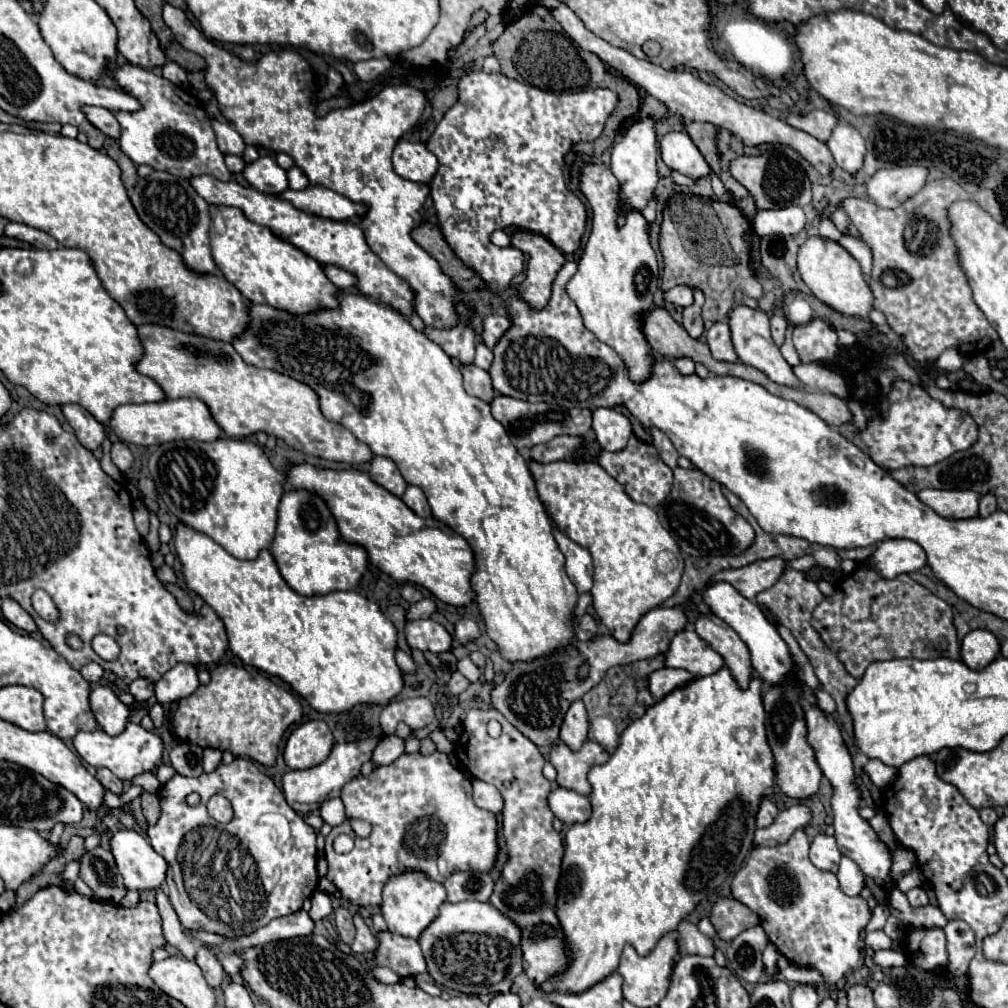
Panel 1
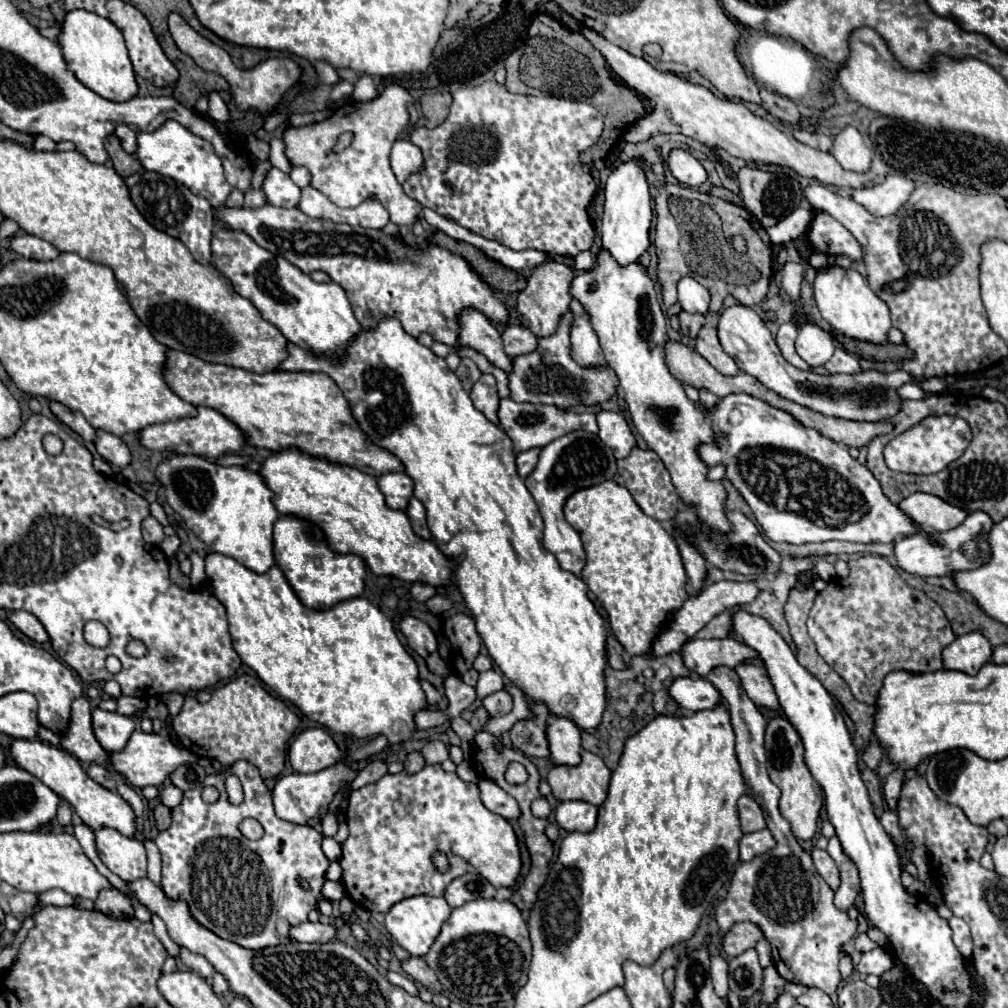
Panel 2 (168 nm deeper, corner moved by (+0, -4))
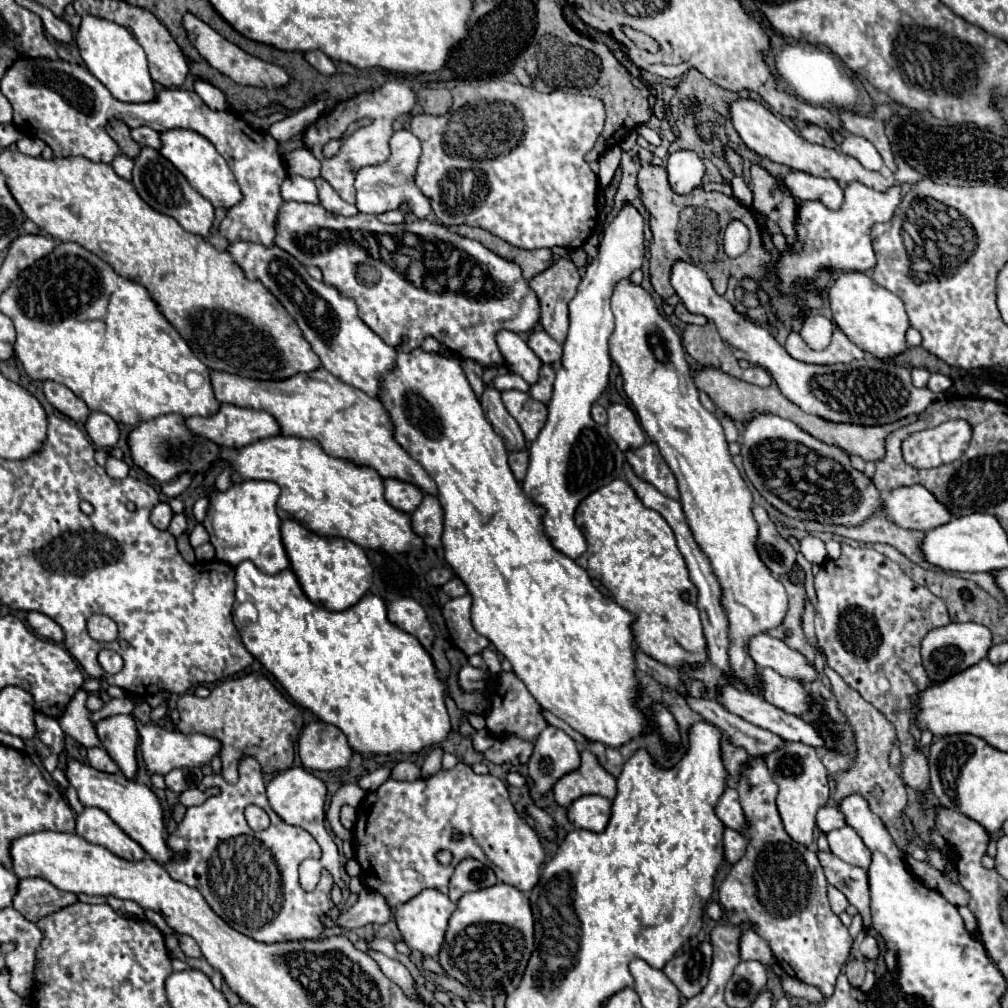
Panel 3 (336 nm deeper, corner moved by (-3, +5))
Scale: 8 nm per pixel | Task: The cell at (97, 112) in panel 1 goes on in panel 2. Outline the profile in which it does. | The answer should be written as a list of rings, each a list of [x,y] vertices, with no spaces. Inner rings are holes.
[[[116,125],[114,135],[120,139],[120,143],[122,143],[126,153],[134,153],[136,151],[136,131],[132,131],[126,125]]]

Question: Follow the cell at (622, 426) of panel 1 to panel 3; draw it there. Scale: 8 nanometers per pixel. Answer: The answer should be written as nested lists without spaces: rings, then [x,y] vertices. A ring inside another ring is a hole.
[[[611,404],[607,408],[607,416],[607,432],[623,452],[639,448],[647,442],[643,428],[627,404]]]

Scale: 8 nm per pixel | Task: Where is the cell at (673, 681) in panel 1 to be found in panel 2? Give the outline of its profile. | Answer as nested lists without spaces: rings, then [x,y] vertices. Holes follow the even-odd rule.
[[[676,677],[668,687],[668,697],[674,699],[682,709],[688,711],[702,711],[716,707],[722,697],[720,691],[702,677]]]

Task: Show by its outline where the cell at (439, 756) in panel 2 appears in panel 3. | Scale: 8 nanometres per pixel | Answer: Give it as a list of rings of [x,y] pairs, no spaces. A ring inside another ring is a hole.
[[[433,748],[433,750],[431,750],[431,754],[427,756],[427,760],[425,760],[423,766],[421,766],[421,776],[423,776],[423,778],[433,776],[435,772],[441,770],[441,756],[443,756],[441,748]]]

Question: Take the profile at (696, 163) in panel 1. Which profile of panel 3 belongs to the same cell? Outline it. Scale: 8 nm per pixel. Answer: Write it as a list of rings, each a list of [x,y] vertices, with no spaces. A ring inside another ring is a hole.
[[[677,150],[667,158],[667,178],[673,192],[689,194],[701,186],[705,166],[695,152]]]

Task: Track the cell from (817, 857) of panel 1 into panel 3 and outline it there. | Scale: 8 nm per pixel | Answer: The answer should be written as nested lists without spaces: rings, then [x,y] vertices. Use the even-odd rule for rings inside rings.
[[[819,852],[819,862],[823,866],[823,872],[827,876],[827,882],[839,888],[849,904],[853,904],[859,914],[863,916],[863,932],[867,932],[871,924],[871,914],[869,914],[869,884],[867,884],[867,870],[851,866],[843,860],[839,860],[835,854]]]

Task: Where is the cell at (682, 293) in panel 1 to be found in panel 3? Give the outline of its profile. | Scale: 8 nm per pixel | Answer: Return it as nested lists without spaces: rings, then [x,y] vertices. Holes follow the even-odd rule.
[[[677,260],[671,268],[671,286],[691,314],[703,314],[717,326],[717,332],[731,348],[745,354],[739,356],[739,360],[747,360],[753,366],[765,368],[775,380],[781,394],[799,408],[803,408],[803,412],[807,414],[837,424],[849,422],[861,426],[879,426],[897,422],[911,414],[919,414],[923,412],[923,408],[927,408],[927,404],[937,400],[937,394],[933,394],[929,388],[919,390],[913,386],[907,368],[897,366],[895,362],[877,360],[875,356],[865,356],[849,364],[833,366],[815,366],[791,358],[787,350],[765,328],[741,318],[735,308],[713,290],[707,274],[695,264]]]

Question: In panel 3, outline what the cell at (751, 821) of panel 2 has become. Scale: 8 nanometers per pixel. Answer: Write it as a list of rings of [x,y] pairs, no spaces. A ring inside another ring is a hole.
[[[727,788],[723,792],[723,796],[719,798],[719,802],[715,806],[715,814],[727,828],[733,828],[737,832],[745,828],[743,810],[741,810],[741,804],[739,804],[739,794],[733,788]]]

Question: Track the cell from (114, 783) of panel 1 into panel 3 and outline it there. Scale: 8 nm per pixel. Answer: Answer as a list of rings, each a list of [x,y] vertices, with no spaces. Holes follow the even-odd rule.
[[[89,748],[87,750],[87,760],[93,768],[101,770],[101,772],[109,772],[109,774],[115,774],[119,772],[117,764],[109,758],[109,754],[103,750],[103,748]]]

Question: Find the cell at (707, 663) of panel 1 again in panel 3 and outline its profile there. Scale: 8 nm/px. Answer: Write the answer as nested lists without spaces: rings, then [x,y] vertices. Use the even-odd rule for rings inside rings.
[[[759,634],[749,640],[749,654],[759,668],[773,668],[781,676],[811,684],[817,680],[815,666],[797,650],[783,644],[783,640],[769,634]]]

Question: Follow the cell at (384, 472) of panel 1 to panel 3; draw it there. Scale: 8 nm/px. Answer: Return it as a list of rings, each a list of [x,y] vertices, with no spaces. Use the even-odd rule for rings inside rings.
[[[387,478],[385,480],[385,498],[393,508],[397,508],[405,514],[411,514],[419,506],[419,500],[423,500],[423,494],[413,484],[407,484],[407,482],[401,482],[395,478]]]

